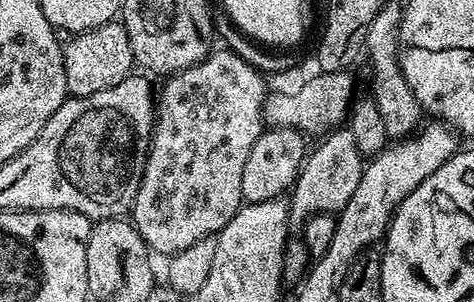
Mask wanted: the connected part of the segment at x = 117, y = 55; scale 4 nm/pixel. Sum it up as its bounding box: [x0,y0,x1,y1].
[63,20,134,98]

